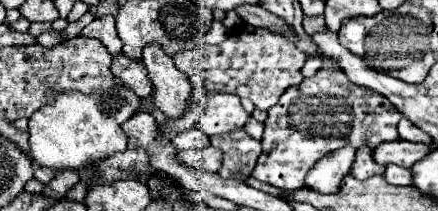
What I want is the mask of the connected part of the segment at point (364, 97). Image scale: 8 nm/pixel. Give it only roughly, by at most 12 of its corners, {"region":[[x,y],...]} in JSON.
{"region":[[339,68],[267,112],[253,178],[295,190],[345,140],[397,140],[403,118]]}

